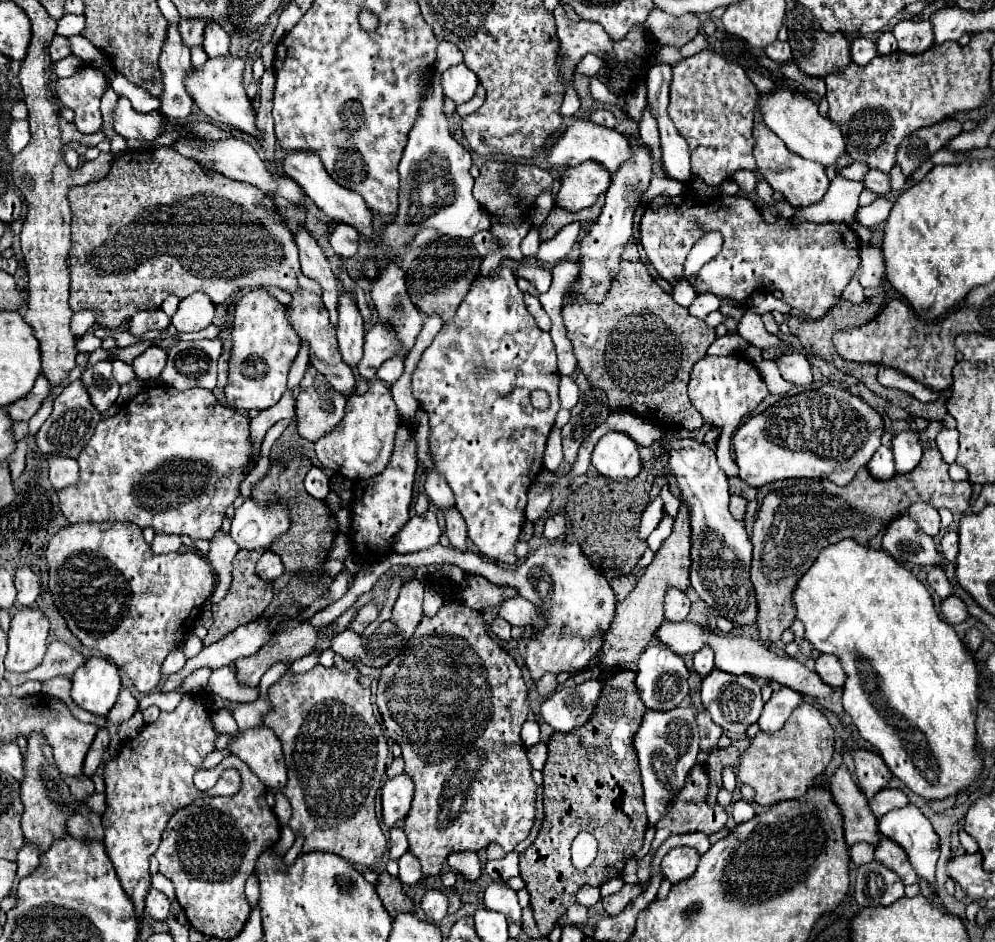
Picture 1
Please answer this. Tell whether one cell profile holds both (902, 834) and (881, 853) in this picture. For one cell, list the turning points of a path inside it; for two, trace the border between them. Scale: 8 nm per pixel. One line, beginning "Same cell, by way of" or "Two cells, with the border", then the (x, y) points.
Two cells, with the border (879, 833), (884, 834), (884, 836), (893, 840), (896, 844), (902, 846), (919, 879)

